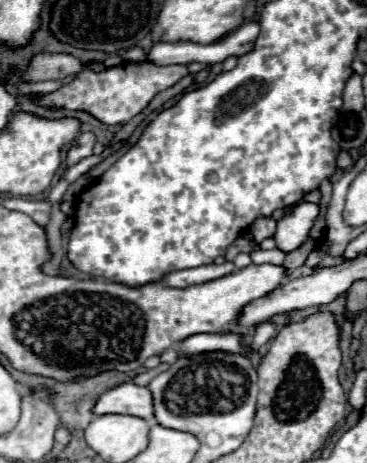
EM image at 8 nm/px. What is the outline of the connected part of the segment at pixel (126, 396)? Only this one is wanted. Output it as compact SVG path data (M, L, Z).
M124 382L104 392L92 406L92 414L132 414L144 420L152 420L152 394L148 388Z

